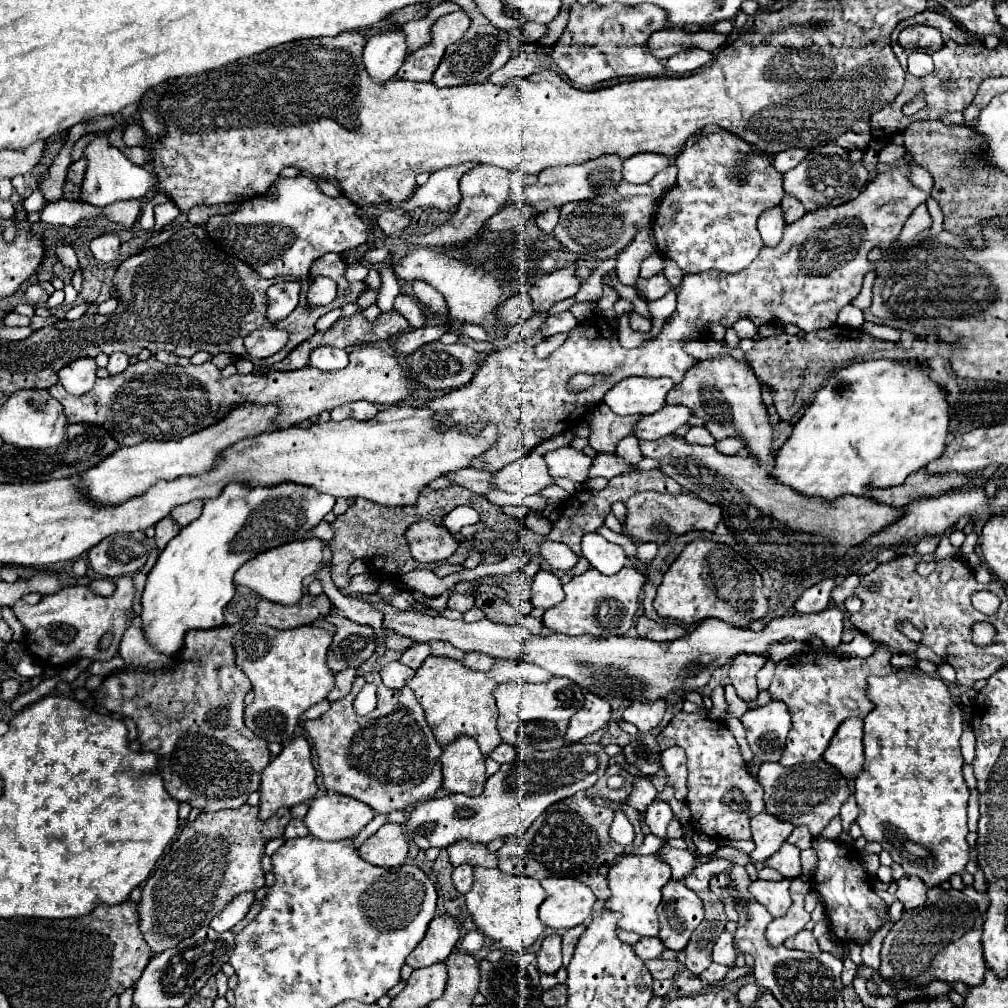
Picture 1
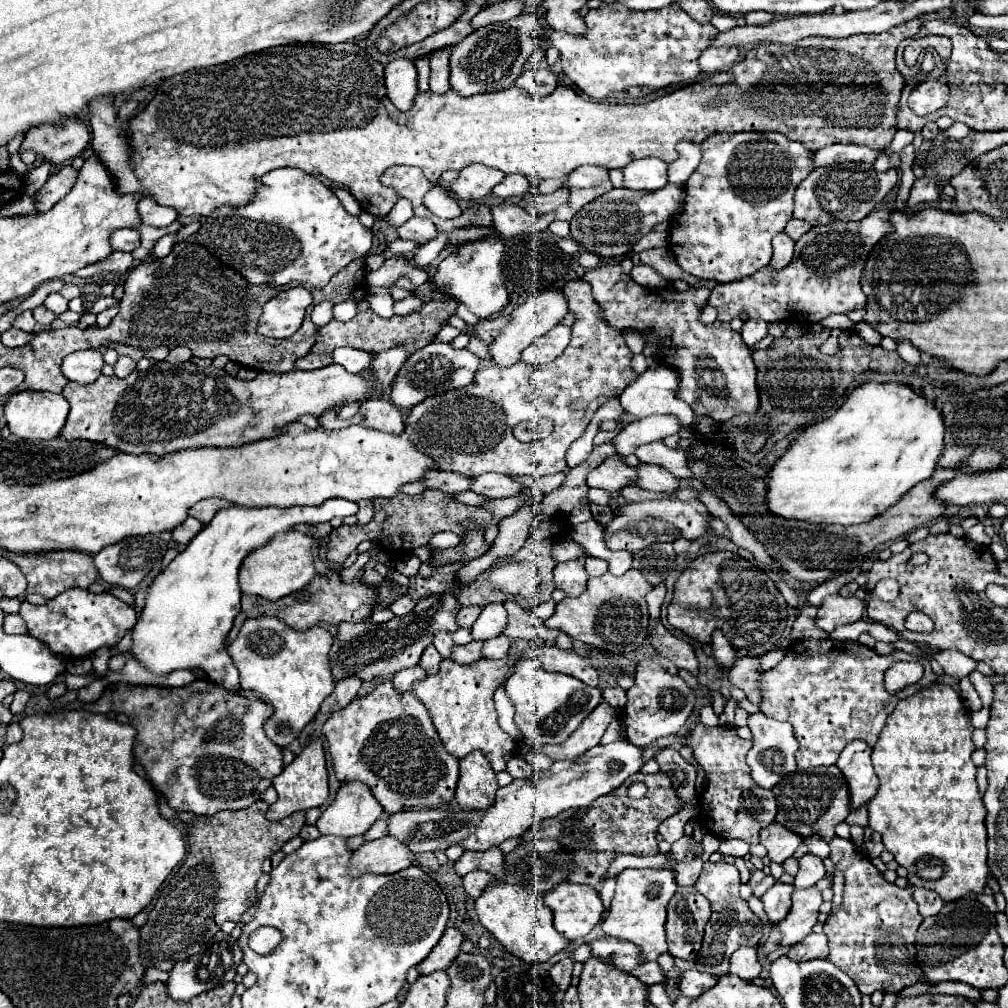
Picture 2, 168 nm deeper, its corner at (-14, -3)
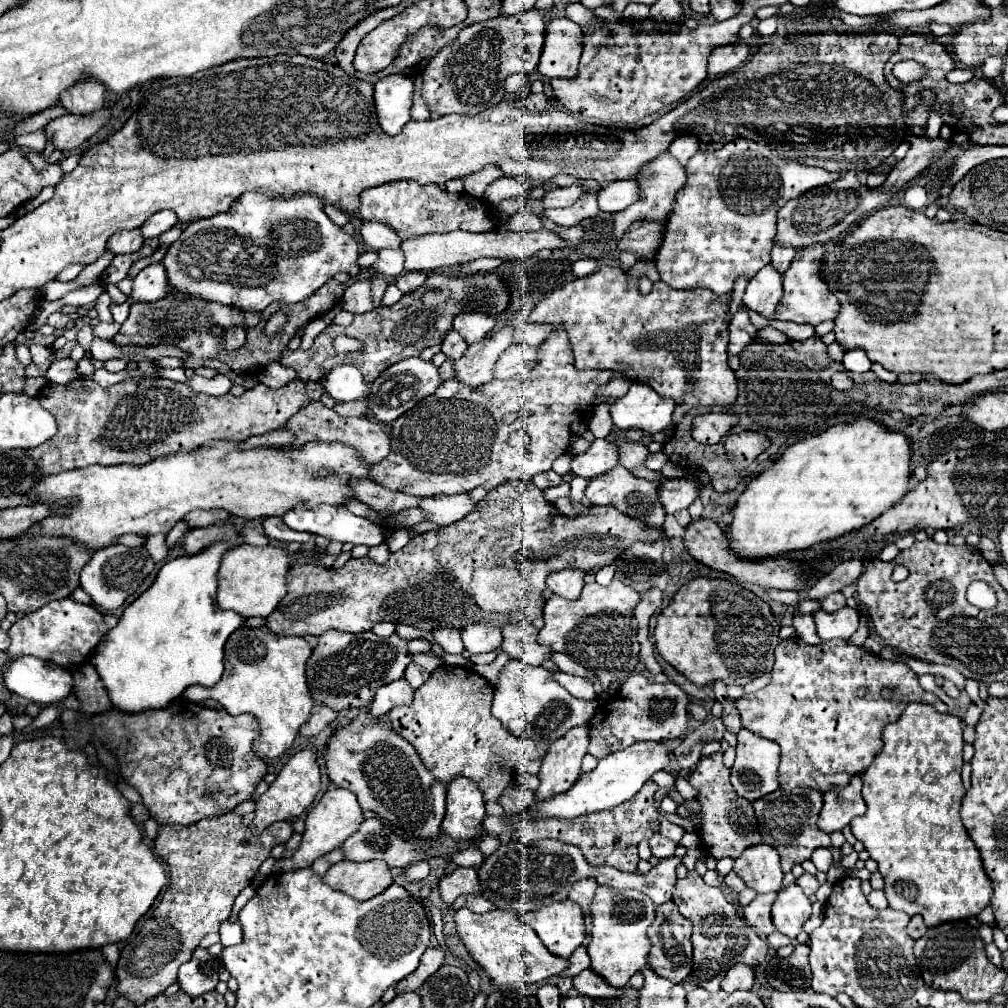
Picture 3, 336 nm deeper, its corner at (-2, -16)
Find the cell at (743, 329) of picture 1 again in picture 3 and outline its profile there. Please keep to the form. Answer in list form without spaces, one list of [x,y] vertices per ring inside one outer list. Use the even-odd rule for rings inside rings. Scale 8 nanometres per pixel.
[[[738,308],[738,312],[732,316],[730,322],[730,342],[728,342],[728,354],[740,354],[744,346],[748,346],[756,338],[756,328],[750,322],[748,308]]]

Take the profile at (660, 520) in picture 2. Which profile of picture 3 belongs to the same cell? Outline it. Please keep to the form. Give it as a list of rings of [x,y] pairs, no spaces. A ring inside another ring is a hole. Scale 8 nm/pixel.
[[[512,482],[512,484],[504,484],[492,492],[486,494],[486,498],[482,502],[478,502],[476,510],[472,510],[468,516],[464,516],[462,520],[454,522],[452,526],[446,526],[446,528],[440,528],[440,530],[432,530],[432,532],[426,532],[426,534],[420,534],[420,536],[414,536],[410,538],[410,542],[400,548],[398,552],[392,552],[390,558],[386,560],[386,564],[376,564],[374,560],[368,560],[368,556],[364,558],[350,558],[342,568],[322,568],[318,564],[296,564],[288,570],[288,592],[286,596],[280,600],[280,604],[276,606],[276,610],[266,618],[266,626],[274,632],[274,634],[280,634],[280,636],[306,636],[306,634],[312,634],[312,636],[320,636],[324,630],[342,630],[342,632],[366,632],[366,630],[372,630],[374,624],[378,622],[394,622],[394,624],[408,624],[408,626],[414,626],[414,628],[420,628],[420,630],[436,630],[436,628],[456,628],[456,630],[462,630],[464,626],[468,624],[488,624],[488,626],[506,626],[506,624],[514,624],[514,622],[532,622],[536,618],[542,616],[542,606],[544,606],[544,598],[540,596],[542,590],[546,588],[546,578],[556,572],[556,570],[562,570],[562,568],[578,568],[578,570],[598,570],[606,564],[612,564],[616,554],[620,554],[624,548],[628,548],[634,540],[658,540],[660,534],[652,528],[644,528],[642,522],[636,522],[620,512],[616,512],[616,508],[610,508],[610,506],[590,506],[582,512],[578,512],[576,516],[564,516],[560,514],[554,504],[550,504],[546,498],[544,498],[544,492],[538,490],[532,482]]]

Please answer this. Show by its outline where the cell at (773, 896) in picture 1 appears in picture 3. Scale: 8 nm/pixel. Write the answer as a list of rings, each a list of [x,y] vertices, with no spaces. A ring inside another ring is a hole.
[[[758,894],[752,904],[748,904],[744,908],[744,918],[748,920],[750,926],[756,926],[762,934],[772,934],[776,928],[772,924],[772,914],[770,914],[770,906],[772,906],[772,900],[776,898],[776,894]]]

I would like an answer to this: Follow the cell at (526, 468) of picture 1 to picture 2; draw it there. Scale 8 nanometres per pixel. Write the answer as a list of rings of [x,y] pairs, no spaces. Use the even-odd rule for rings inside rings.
[[[488,473],[488,475],[480,475],[472,481],[472,491],[482,493],[490,499],[496,497],[514,497],[520,491],[524,491],[526,487],[518,481],[514,481],[508,475],[498,475],[498,473]]]

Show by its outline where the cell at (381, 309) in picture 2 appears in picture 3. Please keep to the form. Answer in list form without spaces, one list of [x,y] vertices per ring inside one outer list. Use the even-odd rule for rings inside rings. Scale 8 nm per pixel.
[[[374,276],[374,278],[370,280],[370,284],[372,284],[372,302],[374,302],[374,306],[380,306],[382,294],[384,294],[384,290],[388,288],[388,282],[386,282],[382,276]]]

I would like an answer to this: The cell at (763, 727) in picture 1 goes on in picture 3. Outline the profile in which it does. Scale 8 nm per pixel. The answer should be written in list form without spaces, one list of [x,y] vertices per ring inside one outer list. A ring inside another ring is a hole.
[[[742,728],[738,732],[738,746],[736,746],[736,762],[730,768],[730,780],[734,790],[746,800],[758,800],[770,792],[774,792],[778,784],[778,764],[780,764],[780,746],[776,742],[764,740],[754,732]]]

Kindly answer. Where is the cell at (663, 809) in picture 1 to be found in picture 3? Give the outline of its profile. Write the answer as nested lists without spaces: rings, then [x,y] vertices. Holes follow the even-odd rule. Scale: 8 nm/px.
[[[654,834],[650,838],[650,848],[652,848],[652,856],[656,856],[656,858],[670,858],[670,856],[674,856],[676,844],[672,840],[664,838],[662,834]]]

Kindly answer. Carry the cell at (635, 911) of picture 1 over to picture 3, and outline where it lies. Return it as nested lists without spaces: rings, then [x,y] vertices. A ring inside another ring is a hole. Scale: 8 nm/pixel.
[[[598,886],[588,912],[594,926],[590,932],[590,942],[586,946],[590,968],[610,986],[624,988],[630,976],[646,966],[646,956],[650,948],[646,930],[654,920],[656,906],[648,896],[638,890],[614,890],[610,886]]]

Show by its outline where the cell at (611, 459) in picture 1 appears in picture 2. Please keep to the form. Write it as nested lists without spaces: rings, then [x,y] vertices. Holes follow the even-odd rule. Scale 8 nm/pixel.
[[[640,463],[636,469],[636,485],[640,489],[646,489],[646,491],[676,491],[678,489],[678,481],[676,477],[670,473],[670,471],[664,471],[662,467],[656,467],[656,465],[644,465]]]

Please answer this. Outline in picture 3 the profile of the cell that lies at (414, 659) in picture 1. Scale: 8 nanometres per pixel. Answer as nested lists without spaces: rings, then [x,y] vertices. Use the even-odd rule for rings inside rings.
[[[410,664],[408,668],[406,668],[406,672],[404,672],[404,678],[408,680],[408,684],[416,690],[416,688],[420,688],[426,680],[428,680],[428,672],[424,670],[424,668],[420,668],[420,666],[416,666],[416,664]]]

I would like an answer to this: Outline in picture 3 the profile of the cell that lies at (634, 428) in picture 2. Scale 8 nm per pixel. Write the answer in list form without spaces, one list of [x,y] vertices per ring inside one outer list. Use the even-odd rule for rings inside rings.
[[[594,440],[588,452],[572,458],[570,470],[576,476],[594,478],[594,476],[600,476],[600,474],[608,472],[616,464],[618,464],[618,448],[616,448],[616,444],[612,444],[608,440]]]

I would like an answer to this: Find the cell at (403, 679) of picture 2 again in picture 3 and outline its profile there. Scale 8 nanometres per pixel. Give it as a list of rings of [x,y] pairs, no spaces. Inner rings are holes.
[[[400,678],[400,680],[394,680],[390,684],[380,686],[372,704],[368,706],[368,710],[374,718],[378,718],[382,714],[388,714],[394,706],[412,704],[412,696],[414,696],[414,692],[412,692],[410,684],[404,678]]]

